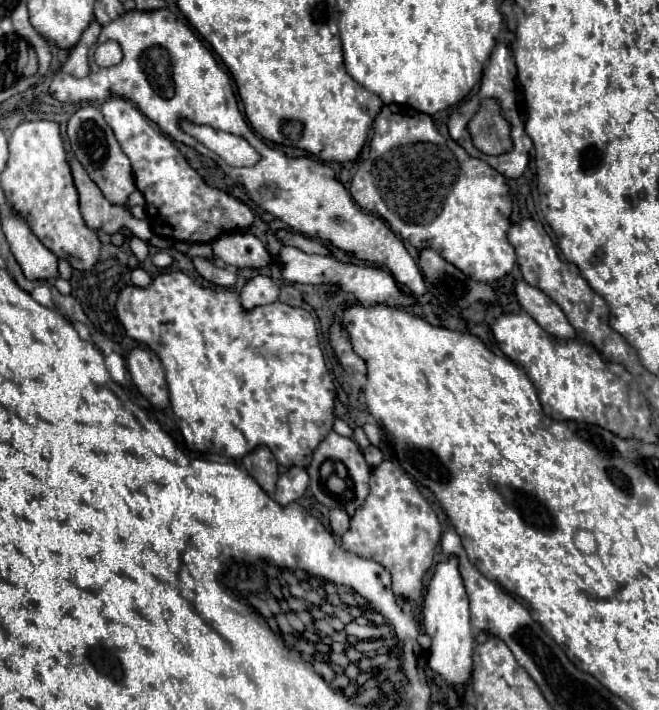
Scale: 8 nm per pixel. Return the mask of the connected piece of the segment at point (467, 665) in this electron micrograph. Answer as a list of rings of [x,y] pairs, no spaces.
[[[450,554],[442,562],[436,564],[436,572],[426,590],[422,614],[424,614],[422,624],[426,628],[426,634],[432,636],[428,666],[462,692],[462,684],[468,682],[470,672],[472,672],[474,634],[472,634],[472,626],[470,626],[468,594],[466,594],[464,580],[458,570],[458,556]]]

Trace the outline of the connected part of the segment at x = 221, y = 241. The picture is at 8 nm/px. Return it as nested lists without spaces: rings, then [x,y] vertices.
[[[250,232],[222,234],[218,240],[216,238],[211,243],[211,246],[216,258],[222,258],[224,264],[236,268],[264,266],[270,260],[264,244]]]

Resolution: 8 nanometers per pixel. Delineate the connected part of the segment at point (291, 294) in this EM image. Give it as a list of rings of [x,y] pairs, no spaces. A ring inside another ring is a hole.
[[[288,284],[288,286],[282,288],[282,292],[280,292],[280,300],[286,302],[286,304],[290,304],[290,306],[302,306],[304,302],[302,294],[300,294],[292,284]]]

